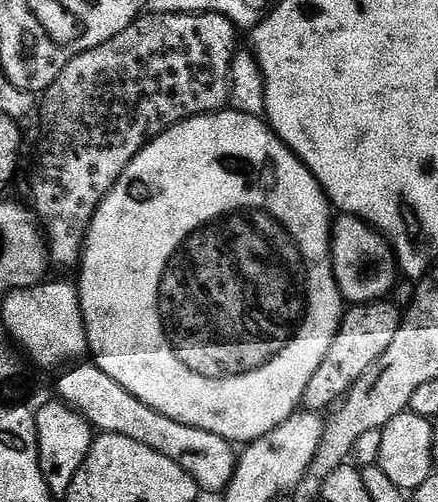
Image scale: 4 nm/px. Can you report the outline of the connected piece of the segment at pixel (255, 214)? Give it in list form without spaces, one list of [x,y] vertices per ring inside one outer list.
[[[220,111],[217,113],[206,113],[203,117],[190,117],[187,121],[178,121],[164,133],[154,137],[153,140],[145,146],[142,151],[134,157],[125,167],[121,179],[111,190],[107,192],[107,197],[101,204],[99,210],[95,213],[95,218],[91,220],[91,225],[87,229],[87,239],[83,242],[83,256],[81,264],[78,266],[79,281],[77,288],[79,291],[79,302],[83,312],[83,322],[87,328],[87,344],[89,353],[94,364],[98,365],[105,375],[117,379],[125,391],[129,391],[141,403],[153,407],[161,415],[169,415],[169,419],[177,419],[186,425],[192,425],[205,431],[213,431],[213,435],[221,435],[224,439],[232,443],[250,443],[264,437],[269,431],[273,431],[285,419],[289,419],[300,408],[303,400],[303,392],[313,379],[313,374],[317,372],[317,367],[321,367],[321,359],[325,359],[325,354],[329,352],[329,343],[333,343],[335,332],[339,330],[340,320],[345,312],[345,302],[343,296],[339,293],[339,288],[335,282],[335,275],[331,272],[331,226],[333,224],[333,209],[329,204],[326,193],[319,186],[319,180],[307,170],[307,165],[284,143],[280,137],[275,136],[275,130],[271,128],[266,120],[259,117],[250,117],[244,113],[234,111]]]

